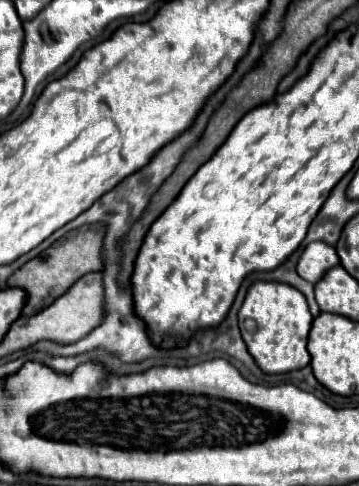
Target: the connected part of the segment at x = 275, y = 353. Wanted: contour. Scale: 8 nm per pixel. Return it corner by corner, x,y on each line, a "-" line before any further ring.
254,282
242,302
238,318
248,352
254,356
256,364
264,372
282,374
310,364
306,342
312,324
312,314
308,310
304,294
294,286
282,282

